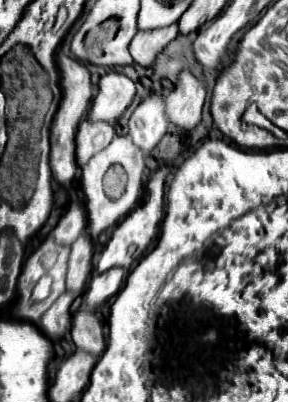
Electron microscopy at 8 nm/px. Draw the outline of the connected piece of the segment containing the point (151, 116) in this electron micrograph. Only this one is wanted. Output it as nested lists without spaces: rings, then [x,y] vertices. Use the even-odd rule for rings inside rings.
[[[158,92],[148,94],[128,120],[128,136],[144,150],[144,154],[148,154],[160,142],[160,138],[166,134],[166,128],[166,102]]]

